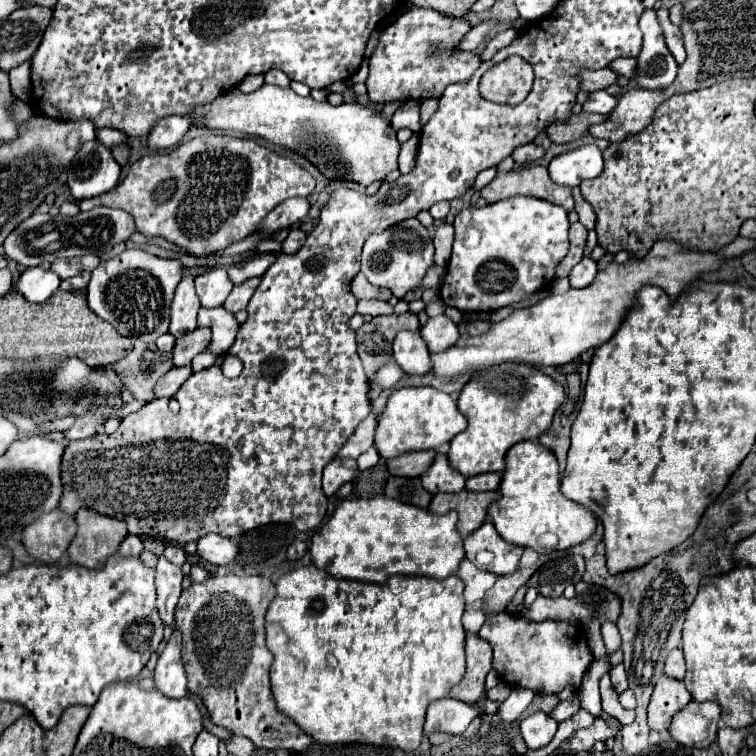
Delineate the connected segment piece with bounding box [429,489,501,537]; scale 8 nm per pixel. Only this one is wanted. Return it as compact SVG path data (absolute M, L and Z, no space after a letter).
M463 489L459 493L437 493L431 499L429 511L443 515L451 509L459 513L459 531L463 537L479 529L479 525L485 523L487 519L487 509L491 503L495 503L501 497L499 491L491 493L479 493L479 491L469 491Z

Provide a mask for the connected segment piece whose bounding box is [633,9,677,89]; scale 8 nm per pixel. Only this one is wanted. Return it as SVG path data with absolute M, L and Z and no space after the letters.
M645 9L639 19L643 47L637 55L635 81L641 89L669 87L677 77L677 63L667 47L655 47L655 9Z

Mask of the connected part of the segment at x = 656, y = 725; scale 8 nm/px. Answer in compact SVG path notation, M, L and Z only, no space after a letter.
M661 675L651 701L649 701L649 727L663 733L667 731L671 717L691 701L691 693L685 683L667 675Z

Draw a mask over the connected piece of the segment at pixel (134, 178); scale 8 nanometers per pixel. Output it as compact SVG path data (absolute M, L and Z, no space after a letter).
M203 127L203 135L195 137L187 143L181 143L177 149L169 153L153 153L145 155L129 167L127 177L107 195L91 197L79 203L81 211L91 211L95 205L109 205L127 211L135 219L137 233L145 237L163 237L191 255L205 257L215 251L223 251L229 245L249 237L259 231L261 221L267 217L271 209L275 209L281 201L291 197L311 195L315 189L315 179L309 171L299 167L293 159L277 155L253 139L239 139L222 135L219 130Z

